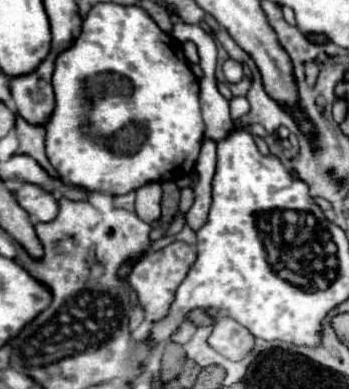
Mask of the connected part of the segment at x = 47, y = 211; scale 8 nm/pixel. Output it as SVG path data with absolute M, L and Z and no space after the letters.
M25 183L17 193L17 203L29 213L33 223L47 223L57 217L57 201L47 191L41 191L41 187L33 187L31 183Z

